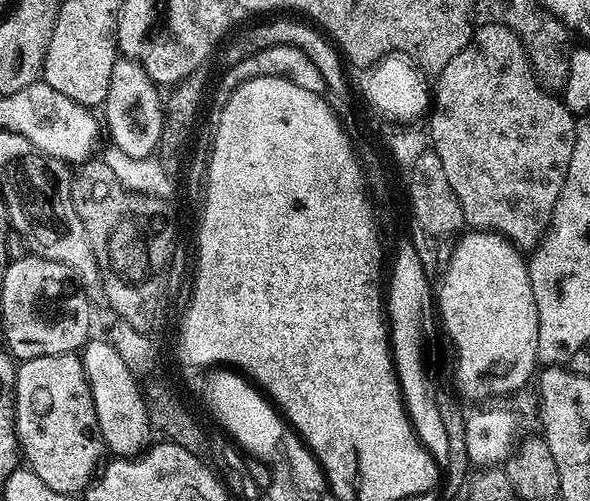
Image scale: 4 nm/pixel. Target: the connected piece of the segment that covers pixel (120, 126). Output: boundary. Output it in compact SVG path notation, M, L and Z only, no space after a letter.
M118 58L111 70L111 86L107 86L107 98L103 105L105 124L109 127L112 147L123 150L133 159L150 159L158 151L160 134L165 120L163 96L158 85L134 60Z

